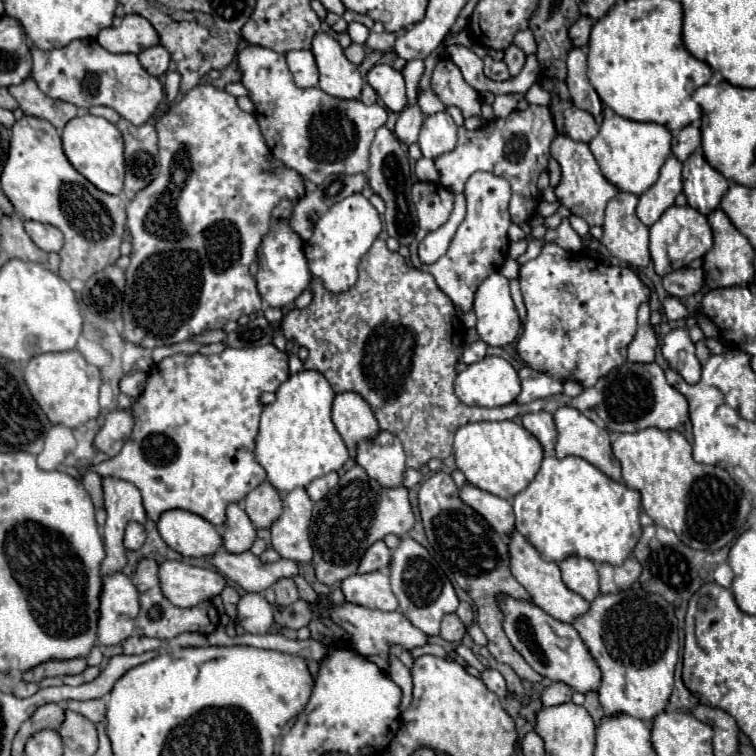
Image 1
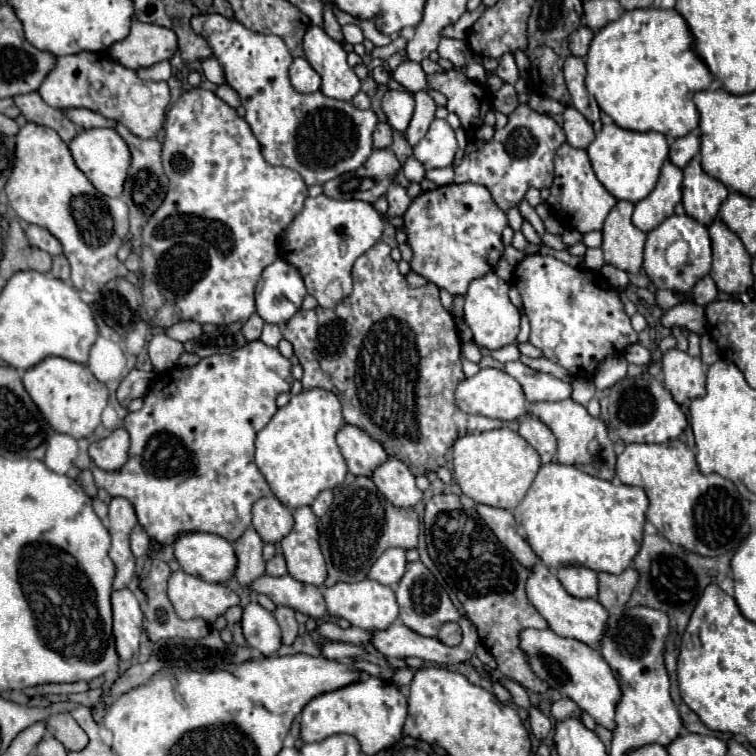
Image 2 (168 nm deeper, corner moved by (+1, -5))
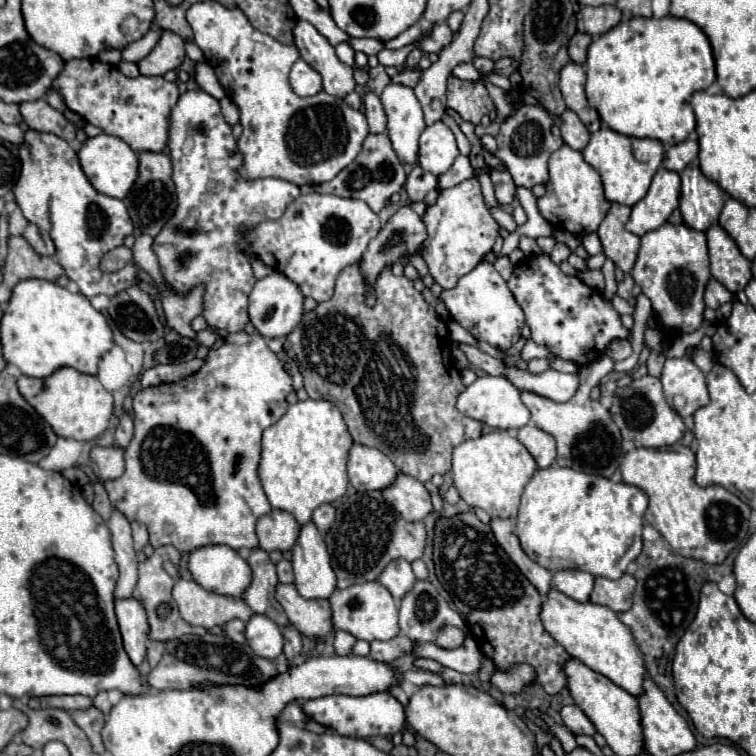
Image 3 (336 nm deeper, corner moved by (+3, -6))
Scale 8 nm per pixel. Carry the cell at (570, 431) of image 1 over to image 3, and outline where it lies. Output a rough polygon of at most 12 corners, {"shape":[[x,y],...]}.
{"shape":[[599,356],[569,402],[521,392],[531,424],[557,440],[557,464],[609,478],[621,434],[589,398],[613,372]]}

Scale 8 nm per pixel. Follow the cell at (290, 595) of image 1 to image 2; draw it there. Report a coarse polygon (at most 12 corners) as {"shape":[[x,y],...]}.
{"shape":[[277,607],[275,619],[283,631],[283,643],[297,639],[295,611]]}

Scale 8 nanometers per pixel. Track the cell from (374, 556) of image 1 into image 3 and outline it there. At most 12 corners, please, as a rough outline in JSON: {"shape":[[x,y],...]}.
{"shape":[[403,558],[389,562],[379,582],[395,600],[411,590],[415,576]]}

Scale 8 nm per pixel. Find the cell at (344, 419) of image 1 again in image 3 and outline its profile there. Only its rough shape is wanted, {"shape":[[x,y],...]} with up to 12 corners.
{"shape":[[349,450],[349,482],[361,492],[383,490],[397,476],[383,452]]}

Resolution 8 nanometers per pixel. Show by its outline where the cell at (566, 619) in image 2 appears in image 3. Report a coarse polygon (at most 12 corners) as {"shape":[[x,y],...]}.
{"shape":[[551,588],[545,630],[591,670],[643,692],[643,654],[617,614]]}

